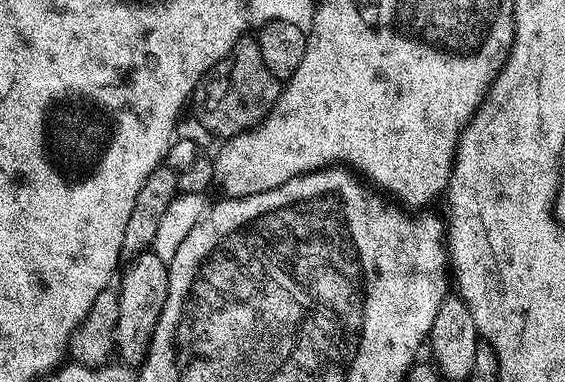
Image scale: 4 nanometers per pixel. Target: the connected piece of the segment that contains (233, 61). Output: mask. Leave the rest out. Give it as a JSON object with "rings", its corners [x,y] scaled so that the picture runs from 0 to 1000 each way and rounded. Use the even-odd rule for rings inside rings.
{"rings":[[[444,92],[427,94],[425,107],[368,186],[340,241],[336,293],[381,361],[409,361],[462,325],[492,267],[499,212],[478,194],[464,162],[464,131]]]}

